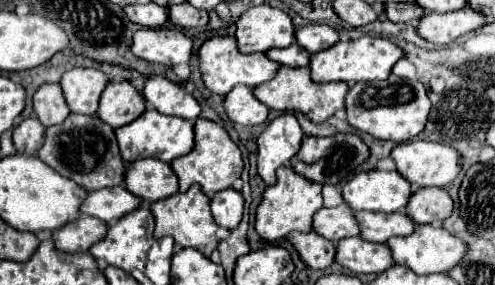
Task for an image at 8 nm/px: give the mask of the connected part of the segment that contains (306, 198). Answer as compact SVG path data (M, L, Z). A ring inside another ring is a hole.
M290 167L278 169L278 181L266 187L262 193L262 203L256 209L256 231L264 241L278 241L290 231L312 231L312 215L322 207L322 185L312 183Z

